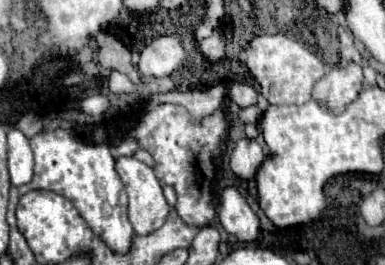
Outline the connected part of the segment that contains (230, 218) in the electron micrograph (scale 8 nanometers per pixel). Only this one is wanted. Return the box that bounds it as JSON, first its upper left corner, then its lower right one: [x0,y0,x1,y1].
[218,186,260,242]

